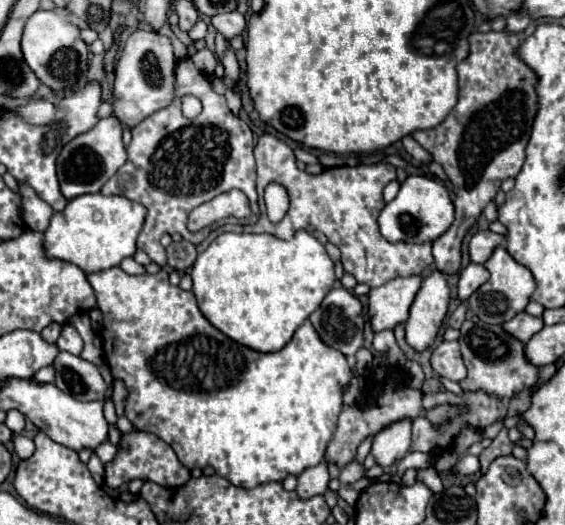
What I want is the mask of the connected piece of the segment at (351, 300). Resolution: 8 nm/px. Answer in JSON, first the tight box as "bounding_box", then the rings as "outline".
{"bounding_box":[309,287,363,357],"outline":[[[345,287],[331,289],[309,321],[329,347],[339,349],[347,357],[355,357],[363,347],[363,305]]]}

